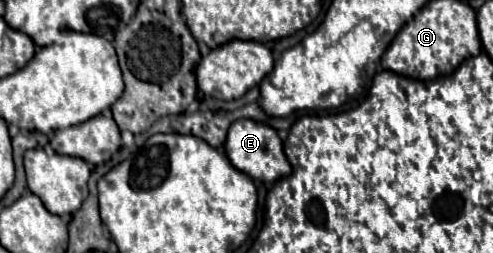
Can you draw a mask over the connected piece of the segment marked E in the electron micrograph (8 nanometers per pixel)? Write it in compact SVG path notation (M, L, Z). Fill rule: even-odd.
M249 119L235 121L231 125L231 131L227 133L225 151L227 151L227 159L231 161L231 165L235 169L243 171L245 175L249 175L251 179L273 183L277 179L291 175L291 165L287 163L287 157L283 155L283 143L281 143L279 135L275 133L275 129L271 129L263 123L255 123Z

